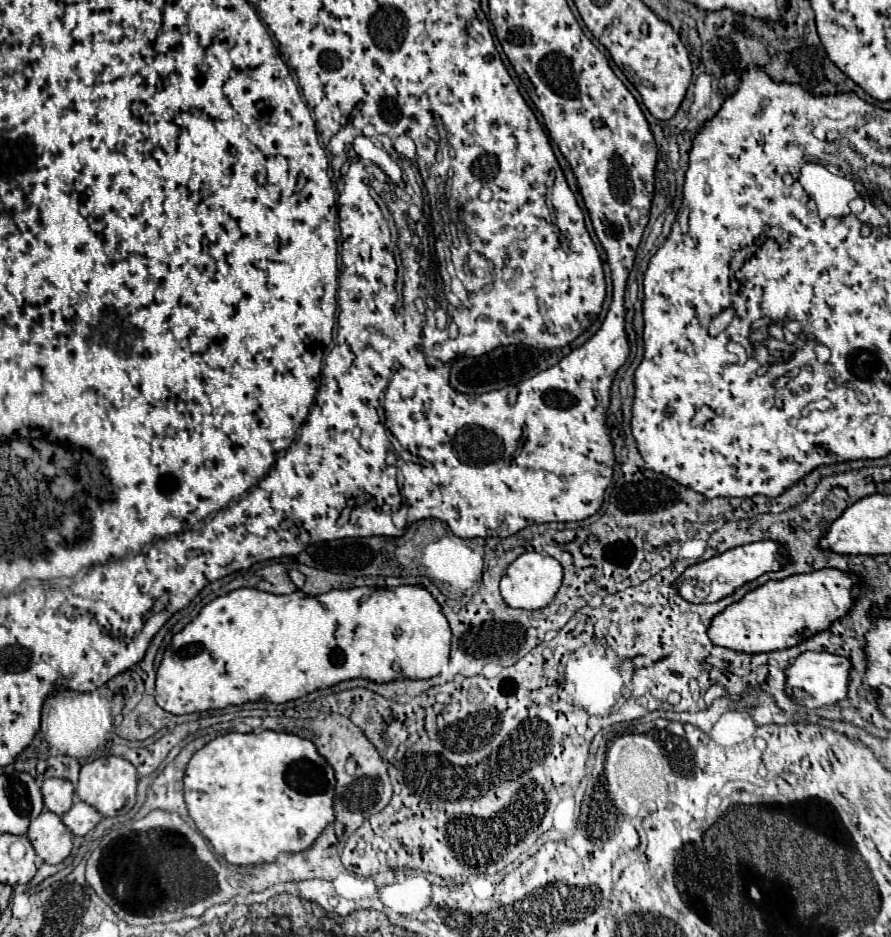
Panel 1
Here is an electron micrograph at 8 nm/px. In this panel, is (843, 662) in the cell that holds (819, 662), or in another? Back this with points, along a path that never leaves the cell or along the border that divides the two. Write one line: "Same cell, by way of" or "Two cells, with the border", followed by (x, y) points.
Same cell, by way of (832, 660)

